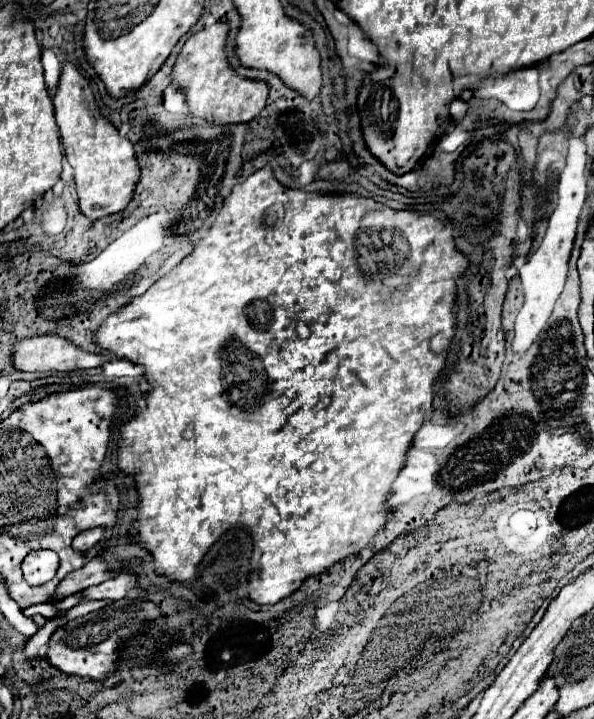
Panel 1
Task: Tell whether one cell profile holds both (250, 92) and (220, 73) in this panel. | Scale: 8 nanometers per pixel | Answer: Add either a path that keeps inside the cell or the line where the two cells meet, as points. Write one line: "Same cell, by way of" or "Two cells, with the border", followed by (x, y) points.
Same cell, by way of (225, 102)

